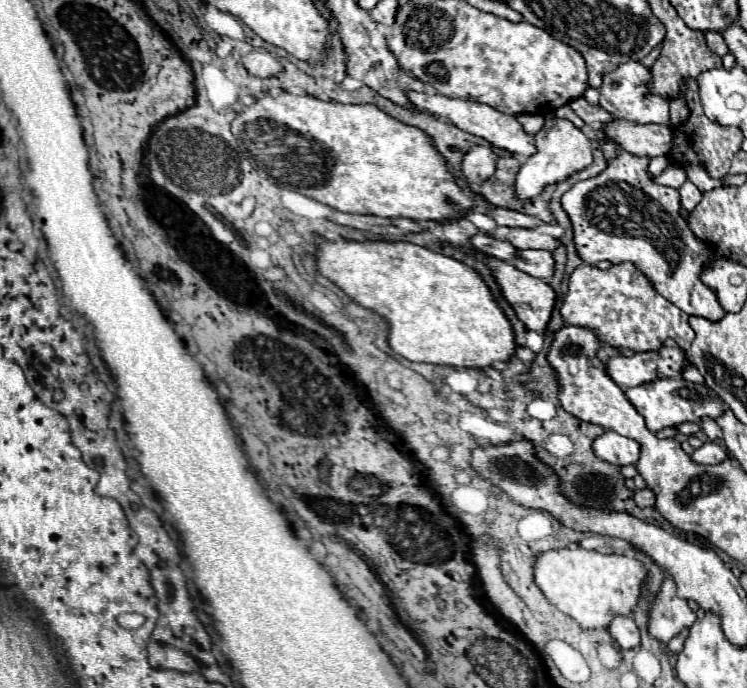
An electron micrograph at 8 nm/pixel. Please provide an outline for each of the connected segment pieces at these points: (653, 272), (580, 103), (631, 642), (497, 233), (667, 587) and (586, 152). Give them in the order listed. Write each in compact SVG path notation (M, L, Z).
M621 151L613 161L609 161L605 171L575 183L561 197L561 205L573 225L573 241L575 241L577 255L589 265L597 265L599 261L605 259L615 265L629 261L651 281L657 293L661 293L665 299L675 303L687 315L701 315L705 319L717 321L723 317L725 311L719 305L715 291L711 291L701 281L703 267L711 265L715 255L703 241L699 241L693 235L693 231L687 227L687 221L681 217L679 191L653 183L647 173L647 165L649 165L647 157L635 157L631 153Z
M579 97L579 99L573 99L569 103L569 107L585 121L585 123L591 123L591 121L599 121L599 123L609 123L613 119L613 115L609 115L605 109L601 107L591 107L585 97Z
M617 615L617 617L611 621L611 625L609 625L609 633L611 633L611 637L615 639L615 643L617 643L621 649L633 649L633 647L639 647L639 645L641 645L639 629L637 629L633 617Z
M497 227L489 233L495 239L503 239L509 241L515 249L545 249L545 251L553 251L559 243L557 239L545 235L545 233L537 233L535 229L523 229L523 227Z
M665 577L661 589L651 599L647 613L649 635L661 643L667 643L685 627L691 627L696 619L696 613L689 608L687 601L677 597L673 579Z
M551 117L549 121L545 121L543 129L535 135L535 147L537 147L537 153L527 157L527 161L521 165L521 169L517 173L515 193L517 193L517 199L521 203L533 201L549 185L565 181L567 177L571 177L573 173L585 169L593 161L589 139L571 121L565 121L565 119Z

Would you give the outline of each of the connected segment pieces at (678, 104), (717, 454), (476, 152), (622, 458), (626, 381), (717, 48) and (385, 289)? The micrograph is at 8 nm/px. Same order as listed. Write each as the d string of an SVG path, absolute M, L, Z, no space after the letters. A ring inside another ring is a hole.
M671 99L671 125L679 125L683 123L685 119L689 117L689 109L687 109L687 103L685 99Z
M705 443L703 447L695 449L695 453L691 455L691 459L693 459L695 463L699 463L699 465L717 465L717 463L721 463L725 457L727 457L725 449L723 449L721 445L717 445L717 443Z
M477 145L465 153L461 171L469 183L481 185L483 181L487 181L495 173L495 163L497 163L495 153L489 147Z
M605 431L603 435L599 435L593 441L591 447L599 459L603 459L611 465L617 465L617 467L635 465L639 459L639 453L641 453L641 447L637 441L623 437L615 431Z
M663 347L661 351L635 353L631 357L615 355L605 363L607 375L619 387L635 387L661 377L679 377L685 367L685 353L679 347Z
M705 31L705 41L707 41L707 47L715 53L715 55L719 55L719 57L723 57L729 49L727 49L727 45L725 45L725 41L723 41L723 37L717 33L717 31Z
M323 239L317 245L315 257L317 257L317 271L321 275L325 275L331 283L335 283L339 289L343 289L355 303L359 303L365 309L371 309L371 311L379 313L389 323L389 341L387 341L389 347L397 355L401 355L401 357L405 357L409 361L423 361L423 363L435 363L435 365L447 365L447 367L483 369L483 367L489 367L495 361L507 361L515 351L515 337L513 337L511 323L507 321L507 317L503 315L503 311L495 303L489 287L483 283L483 279L479 277L479 273L475 269L471 269L469 265L465 265L465 263L453 259L453 257L429 251L425 247L419 247L419 245L413 245L413 243L407 243L407 241L349 241L349 239L341 239L341 241Z

